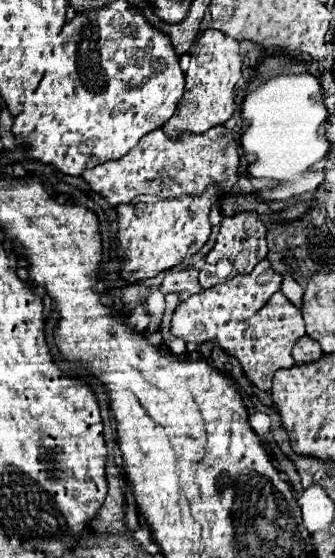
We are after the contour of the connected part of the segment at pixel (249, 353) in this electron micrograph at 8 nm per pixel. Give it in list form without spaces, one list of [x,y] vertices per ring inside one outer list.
[[[282,291],[274,293],[272,299],[250,319],[246,321],[228,321],[218,329],[218,335],[214,337],[220,341],[220,347],[226,349],[230,355],[234,355],[240,363],[244,373],[250,377],[250,381],[268,391],[272,385],[272,377],[282,367],[292,367],[294,359],[290,355],[294,341],[304,335],[304,321],[300,315],[300,309],[292,305]]]

